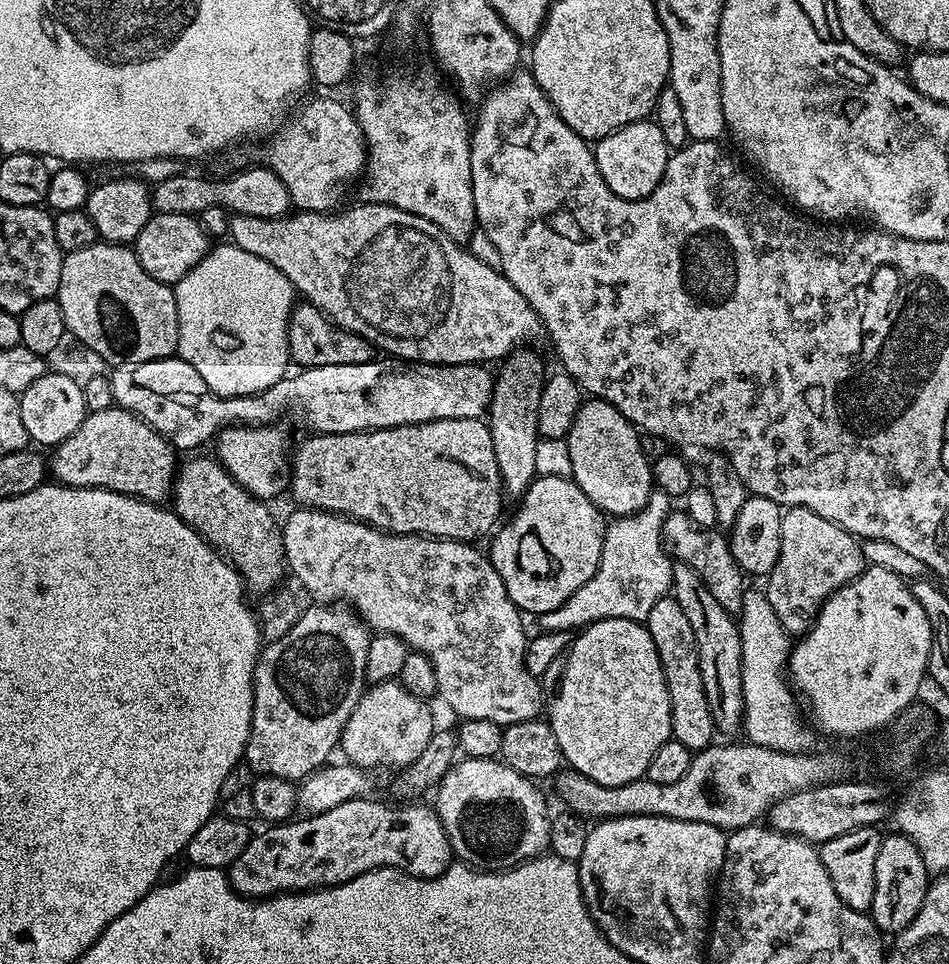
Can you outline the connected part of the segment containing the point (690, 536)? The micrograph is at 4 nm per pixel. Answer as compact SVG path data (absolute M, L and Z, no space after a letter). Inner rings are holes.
M673 510L666 517L662 526L663 546L679 563L690 566L706 582L706 590L722 602L727 612L739 614L742 610L742 597L746 591L745 573L741 572L738 562L734 562L734 554L728 545L728 537L723 531L708 531L699 528L688 517L687 511Z

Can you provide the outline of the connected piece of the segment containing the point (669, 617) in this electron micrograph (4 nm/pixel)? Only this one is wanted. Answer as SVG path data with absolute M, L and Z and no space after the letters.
M667 594L654 603L646 627L650 638L654 638L654 646L662 662L662 674L666 678L666 690L670 694L672 739L693 750L709 747L717 735L716 723L712 717L710 702L706 698L706 690L702 686L702 670L694 642L694 629L690 627L686 613L682 606L678 606L675 596Z

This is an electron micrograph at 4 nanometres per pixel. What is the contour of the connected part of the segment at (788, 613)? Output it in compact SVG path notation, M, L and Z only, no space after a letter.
M789 508L782 515L782 546L778 562L766 578L766 591L778 622L789 634L803 634L811 628L820 607L842 586L864 571L861 541L842 526L814 514L814 510Z

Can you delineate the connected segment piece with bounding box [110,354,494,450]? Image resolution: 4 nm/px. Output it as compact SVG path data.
M173 354L166 358L158 358L150 362L138 362L137 364L118 364L111 369L110 379L112 382L112 398L117 408L125 408L127 412L134 413L139 420L145 420L159 436L166 438L169 444L177 450L183 448L196 448L199 444L215 441L223 428L230 428L238 424L245 424L247 428L257 428L258 426L266 426L267 424L276 424L280 419L289 412L296 419L301 420L306 427L312 428L313 433L323 434L325 432L333 432L334 434L346 434L347 432L370 432L373 428L397 428L398 426L406 426L407 424L425 424L431 420L453 420L454 418L466 418L467 420L481 419L487 413L490 402L492 401L492 384L494 381L493 373L487 372L484 364L417 364L415 362L405 362L399 358L377 358L366 362L365 364L343 364L342 366L318 366L317 368L306 368L297 371L297 376L293 374L285 375L283 380L274 382L274 386L270 386L266 390L262 390L253 396L215 396L210 390L210 386L206 386L206 382L202 382L202 374L198 374L198 370L194 370L194 366L190 366L190 362L181 360L179 355Z

